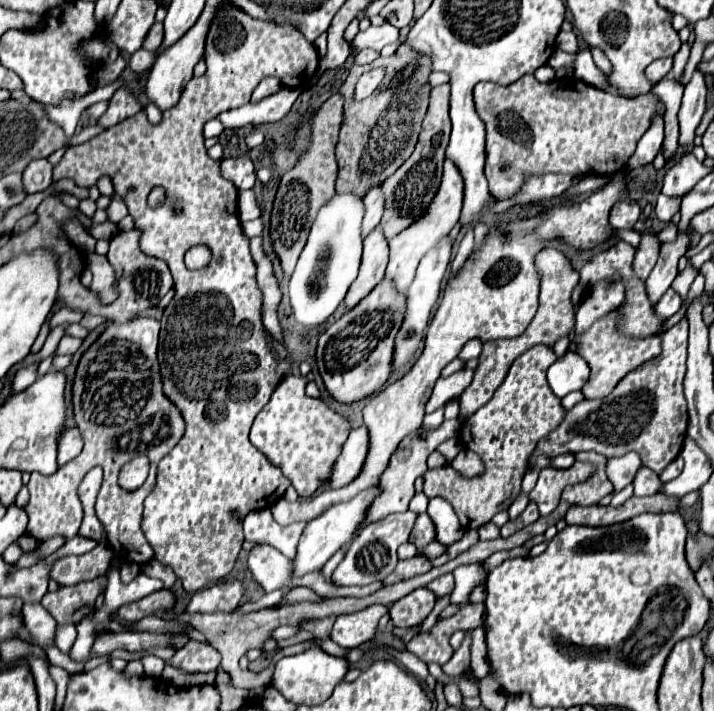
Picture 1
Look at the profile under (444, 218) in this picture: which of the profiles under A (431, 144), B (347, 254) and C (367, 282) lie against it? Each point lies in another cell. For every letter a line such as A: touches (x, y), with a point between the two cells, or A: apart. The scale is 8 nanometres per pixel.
A: touches (426, 205)
B: apart
C: touches (388, 258)

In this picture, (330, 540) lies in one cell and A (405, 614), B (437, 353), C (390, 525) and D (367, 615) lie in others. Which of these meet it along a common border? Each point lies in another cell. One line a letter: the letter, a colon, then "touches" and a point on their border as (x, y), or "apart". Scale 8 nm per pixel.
A: apart
B: touches (339, 502)
C: touches (355, 534)
D: apart

